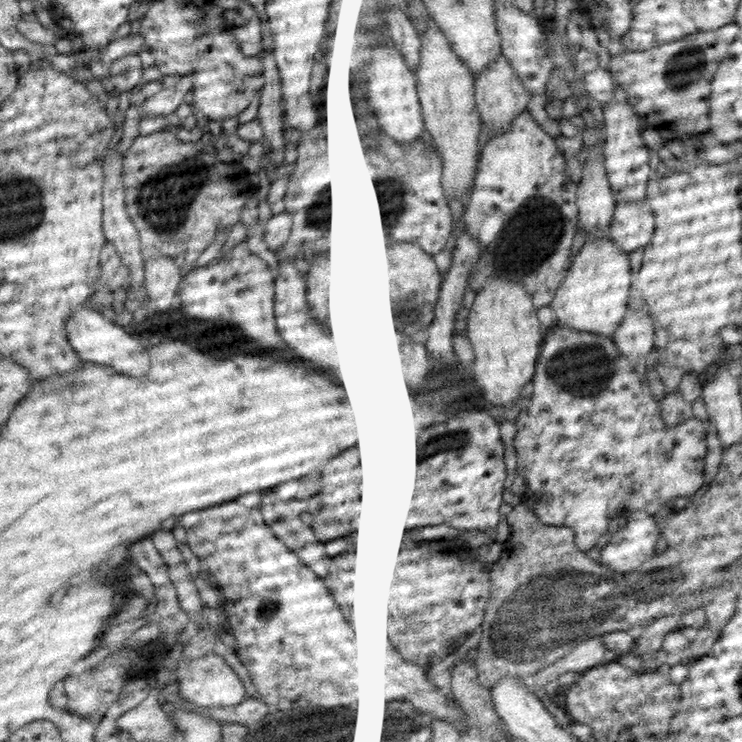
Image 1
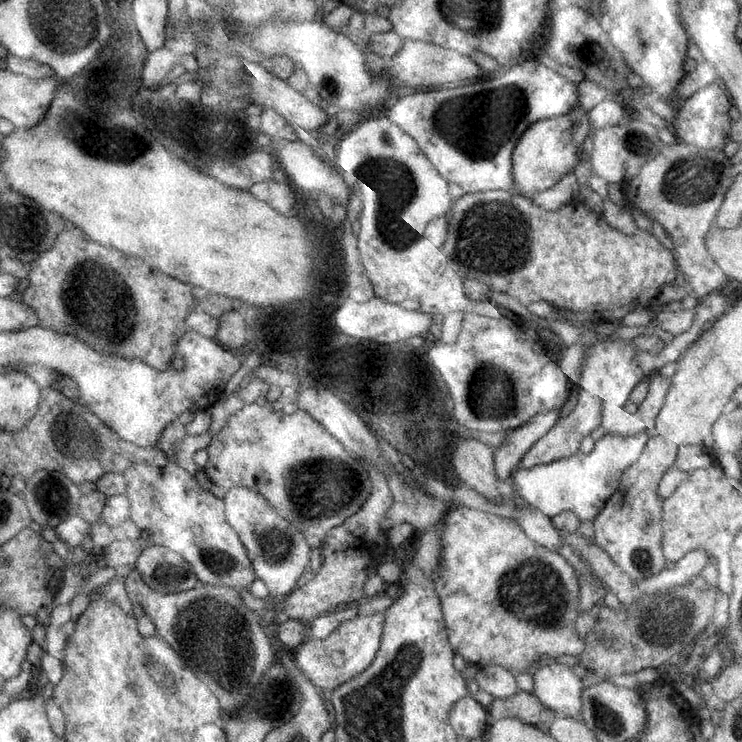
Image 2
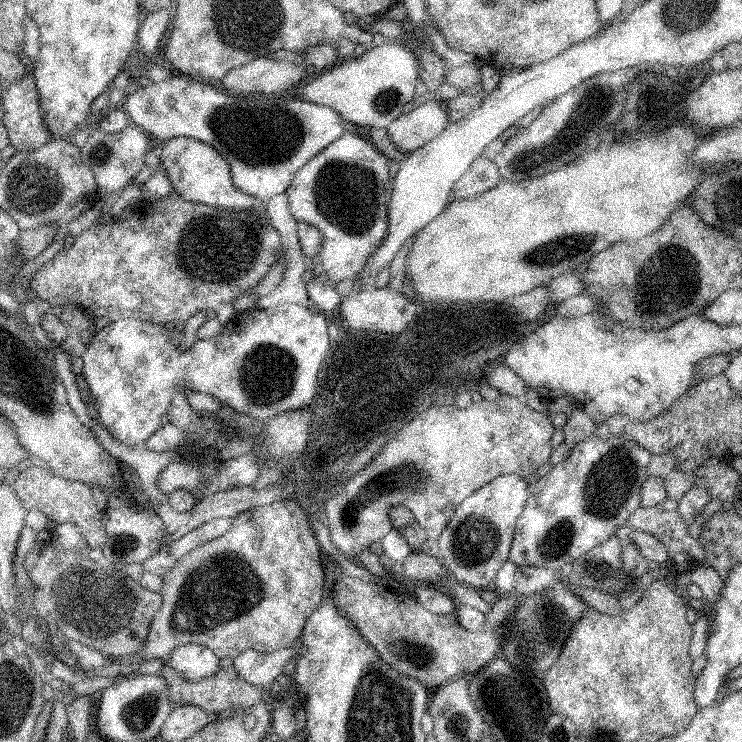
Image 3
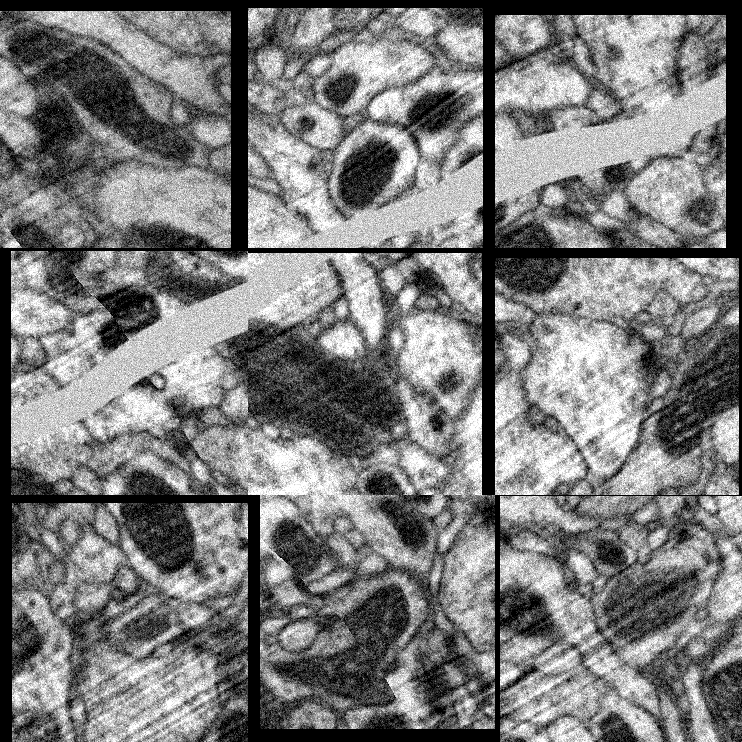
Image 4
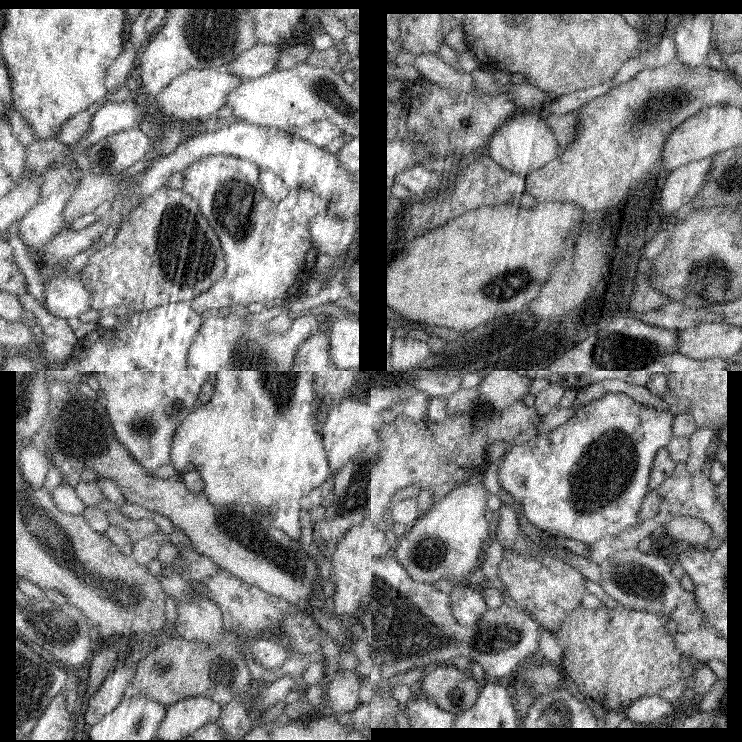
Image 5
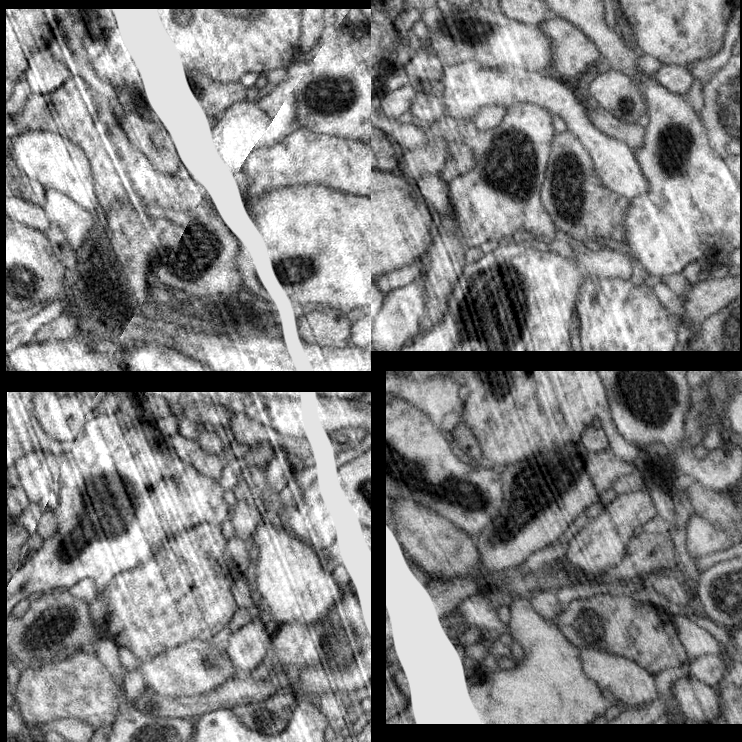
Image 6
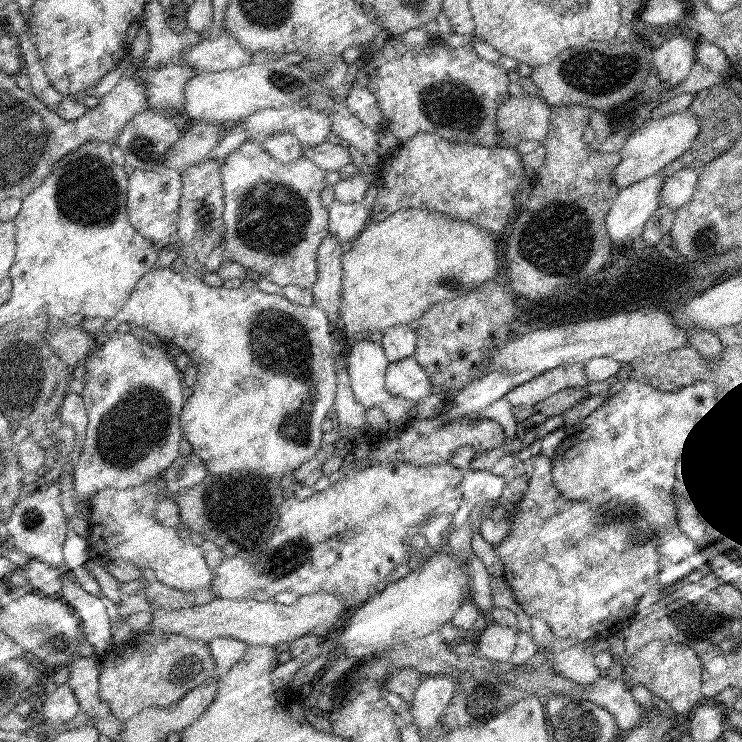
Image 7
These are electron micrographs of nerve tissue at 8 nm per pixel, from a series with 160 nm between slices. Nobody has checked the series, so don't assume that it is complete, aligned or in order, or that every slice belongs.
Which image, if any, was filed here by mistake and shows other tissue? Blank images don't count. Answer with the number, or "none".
1

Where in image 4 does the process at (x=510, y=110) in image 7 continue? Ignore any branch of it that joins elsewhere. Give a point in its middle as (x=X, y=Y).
(x=211, y=131)

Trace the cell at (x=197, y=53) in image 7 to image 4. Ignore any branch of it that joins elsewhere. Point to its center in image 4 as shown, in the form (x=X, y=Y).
(x=414, y=19)

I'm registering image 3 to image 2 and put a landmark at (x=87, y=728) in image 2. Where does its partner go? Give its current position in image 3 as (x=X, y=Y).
(x=665, y=717)

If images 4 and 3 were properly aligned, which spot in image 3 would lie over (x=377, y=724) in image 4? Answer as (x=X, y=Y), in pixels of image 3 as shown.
(x=395, y=704)

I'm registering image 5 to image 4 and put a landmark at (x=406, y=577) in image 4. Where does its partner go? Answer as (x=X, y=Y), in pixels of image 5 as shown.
(x=367, y=571)

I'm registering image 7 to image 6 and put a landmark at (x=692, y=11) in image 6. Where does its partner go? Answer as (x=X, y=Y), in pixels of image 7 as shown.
(x=59, y=48)

